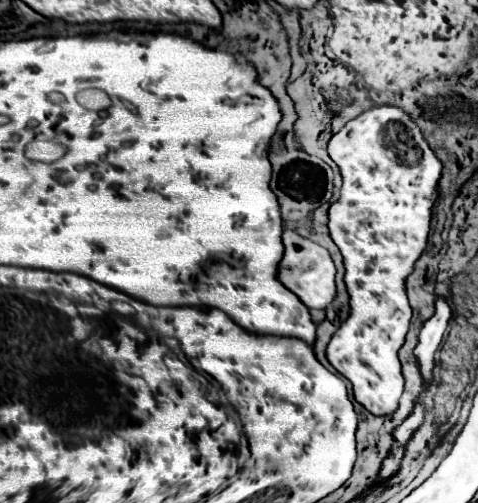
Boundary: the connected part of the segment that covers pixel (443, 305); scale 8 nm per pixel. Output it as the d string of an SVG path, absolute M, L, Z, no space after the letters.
M439 297L437 299L437 305L435 305L435 315L425 321L423 329L421 329L421 335L419 335L419 345L415 349L415 357L419 359L419 367L421 367L421 373L423 377L429 381L431 379L431 369L435 365L433 361L433 355L443 339L443 333L445 329L449 327L449 321L451 321L451 305L445 297Z

